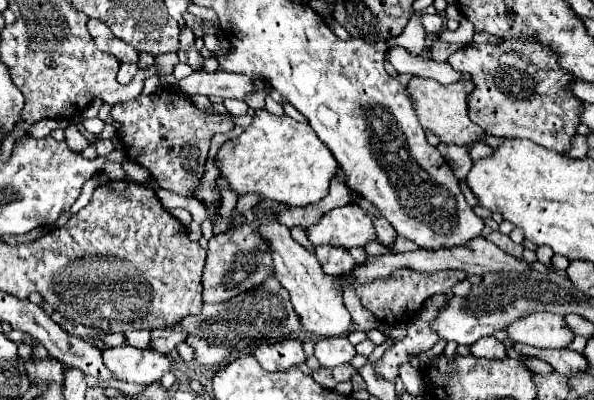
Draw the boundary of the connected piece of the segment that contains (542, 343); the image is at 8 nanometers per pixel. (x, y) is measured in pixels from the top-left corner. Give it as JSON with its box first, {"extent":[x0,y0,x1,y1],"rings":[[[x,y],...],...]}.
{"extent":[507,313,573,349],"rings":[[[533,313],[507,329],[513,341],[521,341],[539,349],[561,349],[573,341],[573,331],[567,327],[565,317],[555,313]]]}

